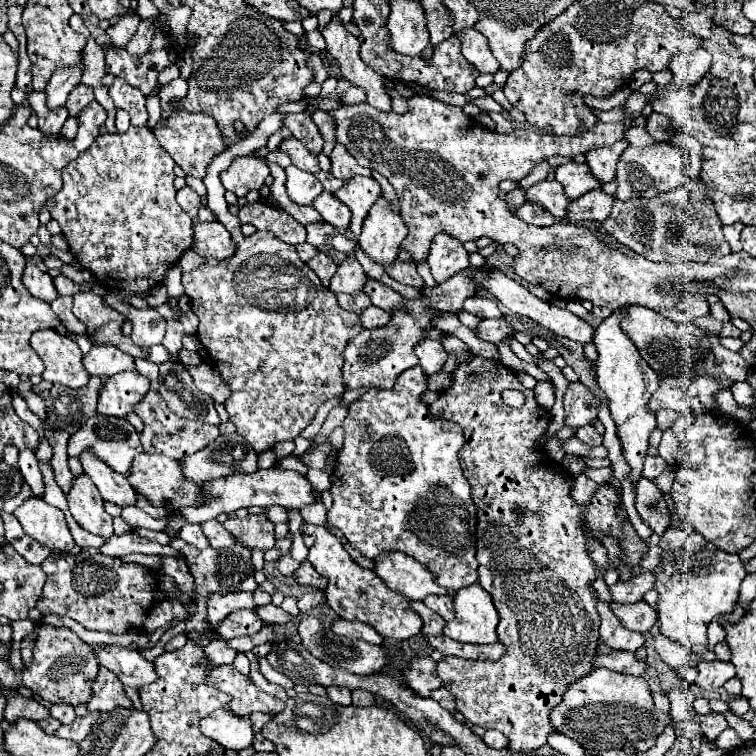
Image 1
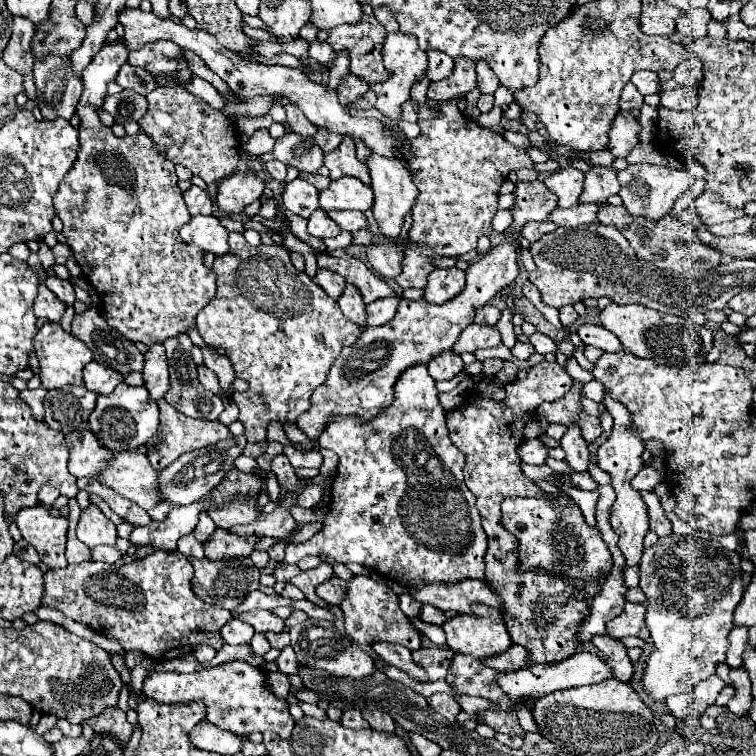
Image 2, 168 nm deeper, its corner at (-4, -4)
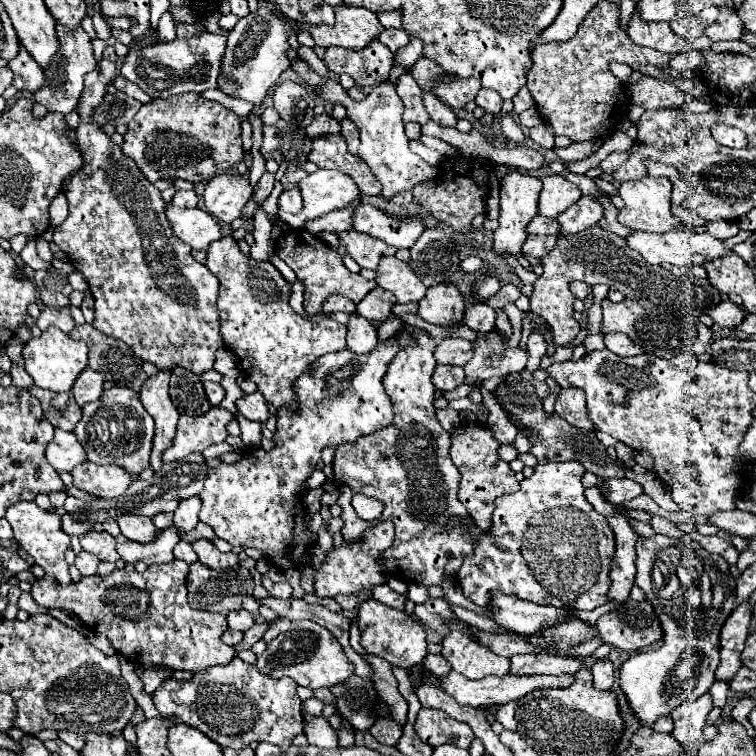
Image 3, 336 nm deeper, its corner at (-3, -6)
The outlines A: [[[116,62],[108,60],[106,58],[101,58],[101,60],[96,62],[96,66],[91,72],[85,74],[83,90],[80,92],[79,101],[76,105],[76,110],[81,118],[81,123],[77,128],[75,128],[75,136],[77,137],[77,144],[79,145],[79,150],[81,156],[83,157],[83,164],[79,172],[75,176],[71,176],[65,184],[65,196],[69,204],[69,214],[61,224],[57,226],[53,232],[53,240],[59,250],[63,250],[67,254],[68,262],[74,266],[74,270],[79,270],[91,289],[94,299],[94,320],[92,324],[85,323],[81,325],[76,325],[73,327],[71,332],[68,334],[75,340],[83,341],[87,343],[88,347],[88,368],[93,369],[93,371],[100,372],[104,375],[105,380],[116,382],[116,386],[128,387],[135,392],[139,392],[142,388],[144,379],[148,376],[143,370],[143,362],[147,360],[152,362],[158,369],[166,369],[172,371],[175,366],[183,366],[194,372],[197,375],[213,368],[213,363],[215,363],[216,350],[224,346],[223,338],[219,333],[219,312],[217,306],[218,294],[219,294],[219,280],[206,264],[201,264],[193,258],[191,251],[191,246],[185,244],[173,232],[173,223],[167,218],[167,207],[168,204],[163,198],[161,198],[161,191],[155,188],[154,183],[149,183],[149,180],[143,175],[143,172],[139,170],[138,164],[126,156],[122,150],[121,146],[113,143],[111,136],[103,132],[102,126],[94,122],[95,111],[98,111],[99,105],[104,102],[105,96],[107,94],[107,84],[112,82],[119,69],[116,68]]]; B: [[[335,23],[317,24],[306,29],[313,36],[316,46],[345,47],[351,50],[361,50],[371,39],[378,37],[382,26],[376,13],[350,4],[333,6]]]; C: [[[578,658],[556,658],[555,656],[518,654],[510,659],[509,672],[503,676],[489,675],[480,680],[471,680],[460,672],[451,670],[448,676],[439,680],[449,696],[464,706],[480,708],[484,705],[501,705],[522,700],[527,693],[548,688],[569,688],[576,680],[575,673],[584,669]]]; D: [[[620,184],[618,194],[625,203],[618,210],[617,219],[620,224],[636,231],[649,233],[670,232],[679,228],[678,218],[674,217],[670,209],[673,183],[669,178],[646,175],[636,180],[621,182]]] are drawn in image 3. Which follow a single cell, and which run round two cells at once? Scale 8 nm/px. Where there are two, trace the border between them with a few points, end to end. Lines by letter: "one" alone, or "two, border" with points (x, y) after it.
A: two, border (91, 325), (105, 335), (121, 339), (144, 360)
B: one
C: two, border (507, 673), (531, 675), (557, 674), (569, 671), (574, 674)
D: one

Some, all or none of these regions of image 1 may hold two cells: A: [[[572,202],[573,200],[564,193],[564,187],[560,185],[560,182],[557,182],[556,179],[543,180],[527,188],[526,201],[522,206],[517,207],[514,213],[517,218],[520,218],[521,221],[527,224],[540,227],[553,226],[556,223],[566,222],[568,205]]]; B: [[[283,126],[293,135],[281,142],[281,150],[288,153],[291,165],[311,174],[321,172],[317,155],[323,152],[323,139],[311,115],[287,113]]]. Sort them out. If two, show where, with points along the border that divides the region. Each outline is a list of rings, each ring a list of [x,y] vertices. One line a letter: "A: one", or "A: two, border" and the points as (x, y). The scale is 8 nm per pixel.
A: two, border (526, 200), (535, 200), (561, 221)
B: two, border (293, 137), (305, 145), (317, 154)

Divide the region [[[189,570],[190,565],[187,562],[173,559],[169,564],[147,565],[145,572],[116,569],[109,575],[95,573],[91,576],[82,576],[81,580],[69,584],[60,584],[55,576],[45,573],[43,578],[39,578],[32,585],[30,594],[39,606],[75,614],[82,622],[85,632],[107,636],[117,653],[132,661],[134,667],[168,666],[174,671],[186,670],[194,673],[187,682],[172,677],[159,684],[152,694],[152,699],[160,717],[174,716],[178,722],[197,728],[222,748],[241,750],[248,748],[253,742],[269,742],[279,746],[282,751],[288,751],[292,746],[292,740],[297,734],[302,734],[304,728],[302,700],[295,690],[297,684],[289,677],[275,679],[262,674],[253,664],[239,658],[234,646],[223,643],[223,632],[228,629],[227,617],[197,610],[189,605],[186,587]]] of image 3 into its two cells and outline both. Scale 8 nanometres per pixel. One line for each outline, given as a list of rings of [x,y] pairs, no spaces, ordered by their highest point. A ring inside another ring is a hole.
[[[173,559],[169,564],[147,565],[145,572],[127,572],[125,569],[116,569],[109,575],[92,574],[82,576],[79,581],[69,584],[60,584],[55,576],[45,573],[43,578],[35,581],[30,594],[39,604],[47,609],[65,610],[75,614],[82,622],[85,632],[103,634],[109,638],[112,647],[118,654],[132,661],[137,666],[168,666],[174,671],[186,670],[192,673],[204,671],[222,664],[228,664],[236,656],[234,646],[223,643],[222,635],[228,629],[227,617],[222,614],[197,610],[188,602],[186,578],[190,565],[181,559]]]
[[[236,655],[228,664],[194,673],[187,682],[173,677],[163,680],[152,699],[160,717],[174,716],[178,722],[197,728],[222,748],[241,750],[253,742],[269,742],[288,751],[292,740],[302,734],[304,728],[302,700],[297,696],[296,688],[293,679],[266,676]]]

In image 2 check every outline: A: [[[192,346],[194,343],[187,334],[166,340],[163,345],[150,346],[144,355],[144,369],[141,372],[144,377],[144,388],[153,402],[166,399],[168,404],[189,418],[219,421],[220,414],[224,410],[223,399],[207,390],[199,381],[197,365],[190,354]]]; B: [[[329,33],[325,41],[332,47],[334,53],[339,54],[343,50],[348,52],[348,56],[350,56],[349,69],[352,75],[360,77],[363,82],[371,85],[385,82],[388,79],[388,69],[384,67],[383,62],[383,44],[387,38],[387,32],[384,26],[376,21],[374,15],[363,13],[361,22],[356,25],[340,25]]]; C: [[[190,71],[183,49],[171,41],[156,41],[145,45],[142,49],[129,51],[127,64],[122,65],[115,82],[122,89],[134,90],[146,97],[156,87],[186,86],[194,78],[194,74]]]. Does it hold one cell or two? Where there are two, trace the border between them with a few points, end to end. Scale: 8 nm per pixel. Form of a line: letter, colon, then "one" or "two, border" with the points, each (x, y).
A: two, border (163, 345), (169, 379), (168, 389), (163, 395), (164, 398)
B: one
C: two, border (127, 63), (143, 67), (151, 75), (156, 86)

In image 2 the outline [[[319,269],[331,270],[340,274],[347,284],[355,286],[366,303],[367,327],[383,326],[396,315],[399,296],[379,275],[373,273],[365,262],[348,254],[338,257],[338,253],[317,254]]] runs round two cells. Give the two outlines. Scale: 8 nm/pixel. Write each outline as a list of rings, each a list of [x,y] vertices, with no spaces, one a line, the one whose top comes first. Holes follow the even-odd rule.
[[[322,252],[317,254],[316,260],[319,269],[340,274],[347,284],[355,286],[367,305],[379,298],[395,296],[394,290],[379,275],[376,276],[367,263],[350,254],[338,257],[338,253]]]
[[[399,296],[379,298],[366,305],[366,323],[367,327],[383,326],[390,322],[390,319],[396,315]]]

